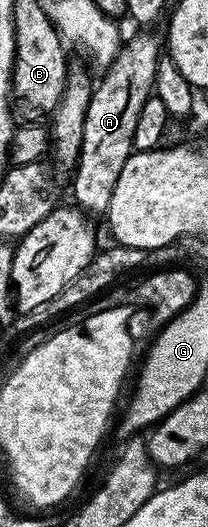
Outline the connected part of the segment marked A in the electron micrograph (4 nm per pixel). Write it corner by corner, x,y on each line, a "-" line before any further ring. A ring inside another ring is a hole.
136,31
132,38
125,40
119,55
109,69
103,70
104,77
92,90
90,107
86,107
86,123
82,127
82,147
71,174
72,197
77,206
89,215
107,214
118,175
126,167
126,159
134,152
134,131
138,127
138,115
146,107
148,98
153,96
154,75
162,56
162,45
151,37
151,32

